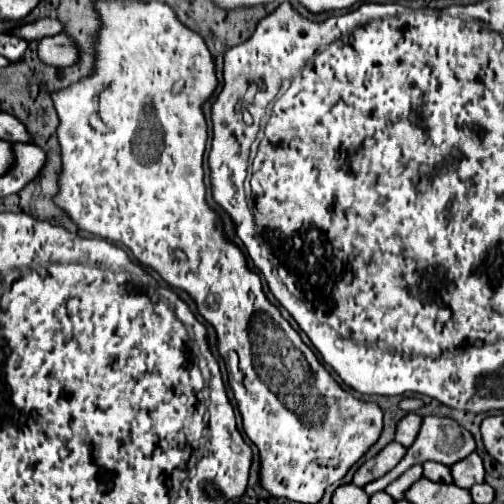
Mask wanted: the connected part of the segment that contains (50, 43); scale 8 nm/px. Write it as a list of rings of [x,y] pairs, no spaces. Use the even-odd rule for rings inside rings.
[[[64,32],[56,36],[46,36],[38,42],[38,58],[50,66],[74,64],[78,58],[76,44],[72,44],[72,40],[64,36]]]

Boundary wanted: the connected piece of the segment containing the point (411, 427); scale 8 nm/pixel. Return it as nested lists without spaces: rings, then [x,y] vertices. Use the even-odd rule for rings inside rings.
[[[410,412],[406,414],[398,424],[396,424],[396,432],[394,432],[394,440],[398,444],[402,444],[404,448],[408,448],[412,444],[412,440],[416,438],[416,432],[420,430],[422,424],[422,416]]]

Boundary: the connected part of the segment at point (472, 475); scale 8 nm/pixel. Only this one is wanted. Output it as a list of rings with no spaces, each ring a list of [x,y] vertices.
[[[472,452],[472,454],[468,454],[468,458],[452,464],[450,470],[452,470],[454,484],[460,488],[468,490],[472,484],[484,482],[484,466],[476,452]]]

